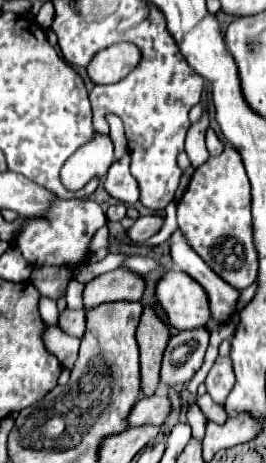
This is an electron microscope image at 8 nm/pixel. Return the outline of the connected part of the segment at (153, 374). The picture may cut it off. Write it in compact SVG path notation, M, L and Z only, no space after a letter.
M145 307L141 315L141 323L137 327L137 343L139 343L139 363L141 363L141 391L145 397L153 395L159 383L159 367L161 357L169 341L167 325L155 315L153 307Z

